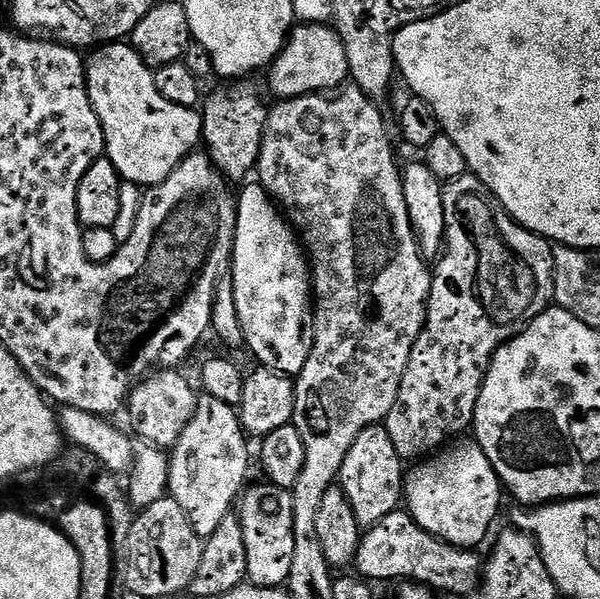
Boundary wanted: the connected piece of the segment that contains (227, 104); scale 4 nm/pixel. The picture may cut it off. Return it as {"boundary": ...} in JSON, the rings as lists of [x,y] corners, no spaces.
{"boundary":[[[238,79],[233,83],[226,83],[223,89],[218,89],[201,106],[202,140],[205,152],[210,161],[221,171],[227,182],[242,183],[246,177],[255,172],[260,159],[260,147],[266,130],[266,114],[268,105],[262,102],[258,89],[253,80]]]}

